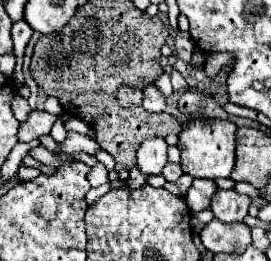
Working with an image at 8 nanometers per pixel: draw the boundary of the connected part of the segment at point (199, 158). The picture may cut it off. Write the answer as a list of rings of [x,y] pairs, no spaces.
[[[191,117],[183,123],[179,133],[177,147],[181,151],[181,169],[191,177],[217,179],[229,177],[235,167],[235,131],[237,125],[227,119],[209,119],[209,117]]]

